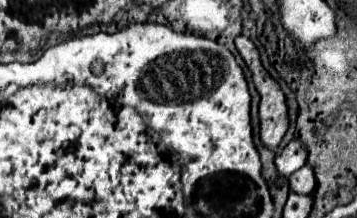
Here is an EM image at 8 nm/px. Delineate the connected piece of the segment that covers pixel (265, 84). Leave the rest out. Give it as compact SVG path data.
M238 35L234 39L236 49L252 73L252 83L260 95L260 141L268 149L276 149L288 129L288 113L284 93L278 83L264 71L254 43Z

